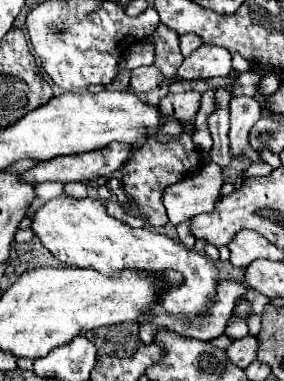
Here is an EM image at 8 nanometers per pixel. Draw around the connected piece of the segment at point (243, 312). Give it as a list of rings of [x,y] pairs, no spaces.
[[[242,298],[242,300],[234,306],[232,316],[238,316],[238,318],[242,318],[242,320],[248,320],[248,318],[252,316],[252,306],[250,306],[250,302],[248,302],[246,298]]]

